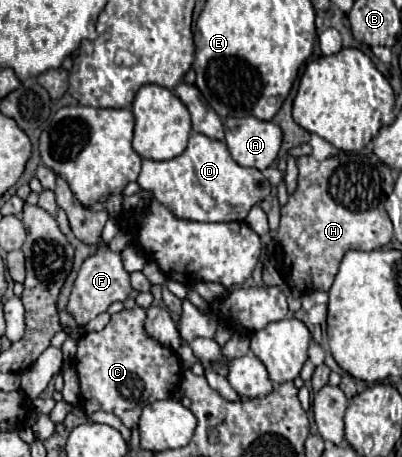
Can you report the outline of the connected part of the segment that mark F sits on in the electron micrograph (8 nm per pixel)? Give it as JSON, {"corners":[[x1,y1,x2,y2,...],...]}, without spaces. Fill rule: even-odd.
{"corners":[[101,244,93,256,89,256,83,266,81,272,75,280,71,298,69,298,69,314,77,320,79,326,85,326,89,320,93,320,97,314,107,312,107,308,113,302,123,302,127,300,127,296,131,294,131,284,129,284,129,274,123,270,123,260,117,252,111,252,105,244]]}

